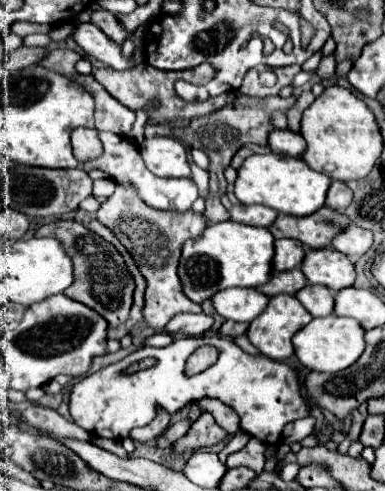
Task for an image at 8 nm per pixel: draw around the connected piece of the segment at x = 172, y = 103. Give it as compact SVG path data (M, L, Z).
M137 65L133 69L125 69L125 71L115 71L115 69L95 69L93 71L93 77L119 101L123 103L125 107L137 111L141 107L145 107L149 103L149 99L157 97L161 101L161 107L151 111L149 119L153 123L157 121L165 121L165 119L193 119L197 115L205 115L205 113L211 113L213 109L221 109L221 105L229 103L231 97L225 93L225 95L219 95L219 97L209 97L207 101L193 101L193 103L187 103L187 101L181 101L181 97L175 93L175 81L177 79L183 79L183 81L189 81L193 85L203 85L203 83L209 83L213 79L213 67L211 65L199 65L199 67L193 67L193 69L185 69L185 71L161 71L161 69L155 69L151 65Z

